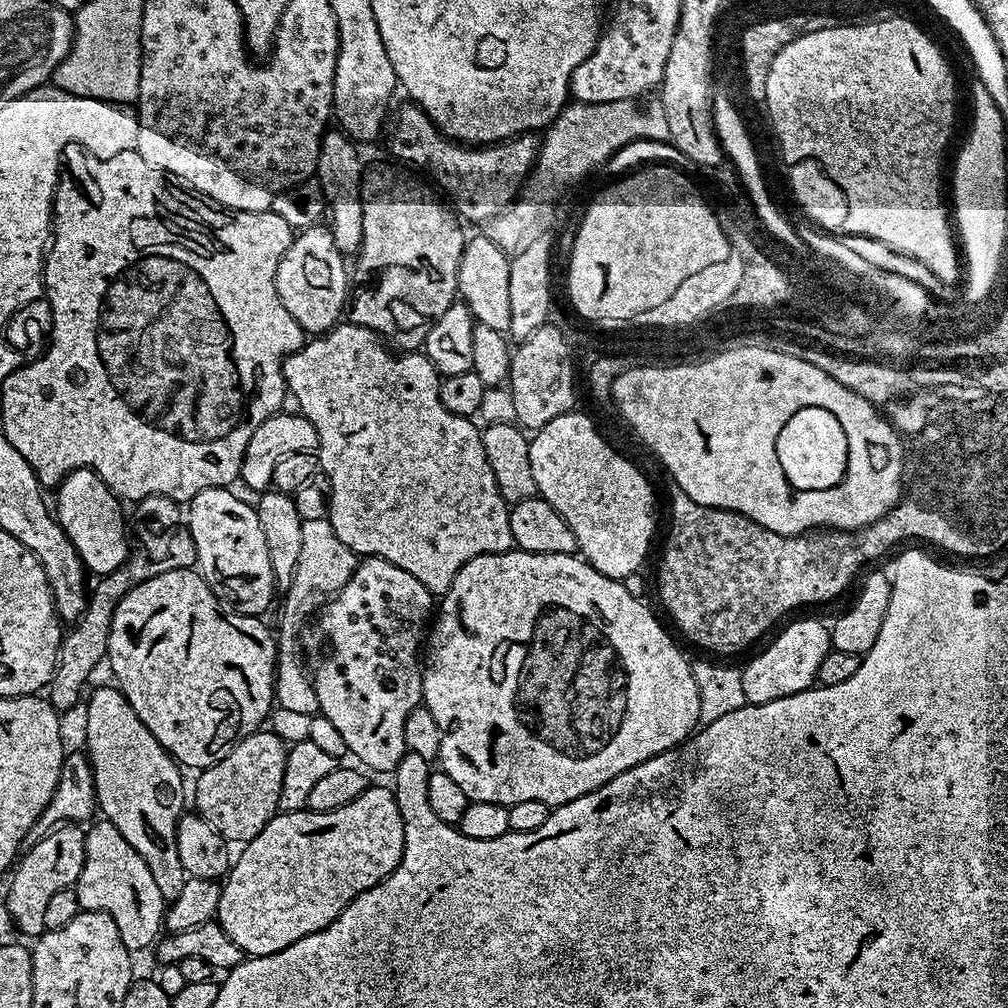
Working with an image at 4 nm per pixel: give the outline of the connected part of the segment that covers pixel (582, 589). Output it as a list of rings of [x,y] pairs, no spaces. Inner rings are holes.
[[[513,550],[479,556],[458,570],[450,590],[443,593],[441,600],[444,601],[441,604],[439,601],[426,640],[422,704],[430,710],[430,714],[434,714],[434,722],[438,722],[438,730],[442,730],[439,771],[450,774],[470,802],[477,800],[507,805],[546,802],[549,806],[569,804],[574,802],[574,798],[582,798],[582,794],[598,790],[618,774],[683,744],[697,731],[700,724],[698,686],[694,682],[689,657],[680,653],[679,646],[668,637],[667,630],[660,625],[659,618],[647,608],[644,600],[634,598],[634,594],[630,594],[621,581],[603,576],[579,555],[534,554]]]

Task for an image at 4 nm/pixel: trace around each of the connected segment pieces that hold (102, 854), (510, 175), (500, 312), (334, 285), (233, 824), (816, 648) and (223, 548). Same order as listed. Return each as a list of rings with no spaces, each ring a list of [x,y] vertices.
[[[98,820],[92,829],[89,827],[84,833],[86,858],[82,862],[82,874],[74,885],[76,897],[83,911],[110,914],[128,951],[139,954],[143,948],[151,949],[157,943],[164,928],[166,902],[141,854],[126,842],[109,820]]]
[[[411,102],[405,105],[397,114],[396,121],[395,116],[391,121],[389,150],[400,160],[405,160],[416,168],[425,168],[432,175],[431,183],[451,201],[455,211],[465,221],[473,220],[474,223],[483,225],[521,195],[536,162],[538,140],[535,135],[525,134],[487,146],[461,146],[449,140],[437,128],[423,108]]]
[[[488,235],[467,237],[460,255],[458,282],[454,288],[460,291],[459,299],[468,305],[475,323],[507,333],[510,326],[510,256]]]
[[[320,222],[297,231],[286,254],[282,254],[282,262],[278,262],[276,271],[278,298],[282,306],[290,310],[290,318],[298,322],[305,334],[330,332],[341,323],[350,300],[348,268],[344,265],[344,260],[345,253],[334,246],[331,227]]]
[[[264,731],[251,732],[249,736],[242,738],[232,747],[230,754],[226,754],[226,758],[222,758],[222,762],[203,769],[197,775],[200,777],[196,780],[195,811],[203,820],[210,822],[210,826],[214,826],[214,830],[225,841],[247,842],[252,840],[272,821],[280,807],[278,794],[282,794],[282,774],[286,774],[288,748],[274,733]]]
[[[796,620],[788,624],[748,665],[742,668],[742,690],[746,690],[746,698],[750,704],[774,702],[783,696],[798,694],[816,684],[818,666],[822,666],[822,658],[830,651],[830,628],[820,620]]]
[[[231,487],[207,488],[195,498],[187,501],[186,523],[194,538],[196,547],[196,568],[200,576],[210,586],[210,590],[229,609],[241,612],[243,616],[263,617],[264,611],[272,604],[272,595],[278,592],[274,582],[274,570],[270,570],[270,553],[266,551],[266,537],[258,522],[258,514],[251,503],[239,500]]]

